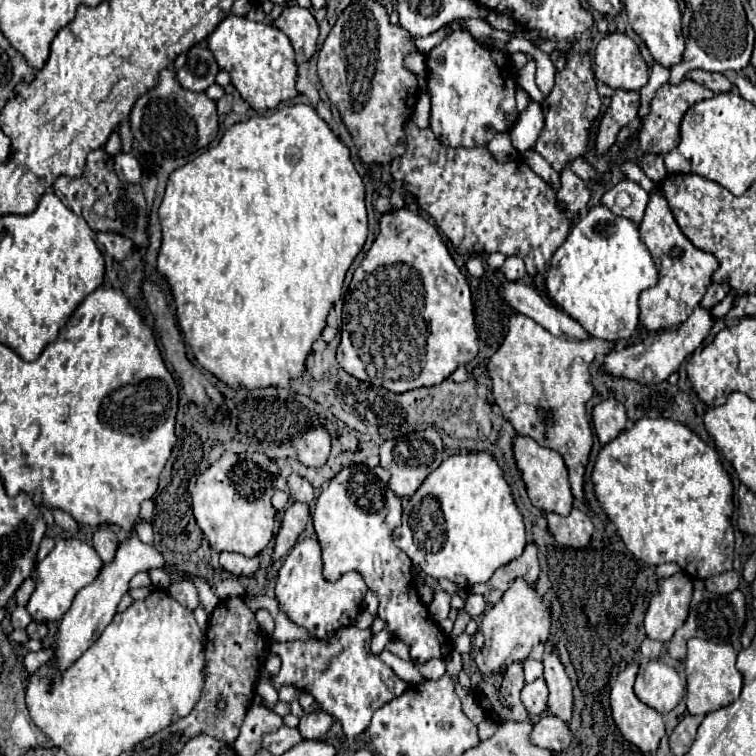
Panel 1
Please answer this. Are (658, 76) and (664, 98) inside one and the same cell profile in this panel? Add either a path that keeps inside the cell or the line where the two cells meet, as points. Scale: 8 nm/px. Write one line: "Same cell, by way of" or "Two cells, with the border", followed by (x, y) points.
Two cells, with the border (640, 120), (649, 113), (649, 103), (657, 89), (661, 85), (670, 82)

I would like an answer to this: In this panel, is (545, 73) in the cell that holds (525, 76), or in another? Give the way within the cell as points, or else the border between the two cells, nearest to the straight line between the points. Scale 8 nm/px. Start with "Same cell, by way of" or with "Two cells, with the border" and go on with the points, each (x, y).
Two cells, with the border (533, 60), (536, 61), (535, 82), (539, 89), (541, 90), (541, 93), (543, 93), (544, 98)

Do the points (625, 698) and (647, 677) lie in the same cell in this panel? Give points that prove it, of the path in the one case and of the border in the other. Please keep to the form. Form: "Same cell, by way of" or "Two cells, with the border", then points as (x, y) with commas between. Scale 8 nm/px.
Two cells, with the border (639, 663), (639, 670), (634, 682), (634, 692), (645, 705), (656, 709), (662, 714)

